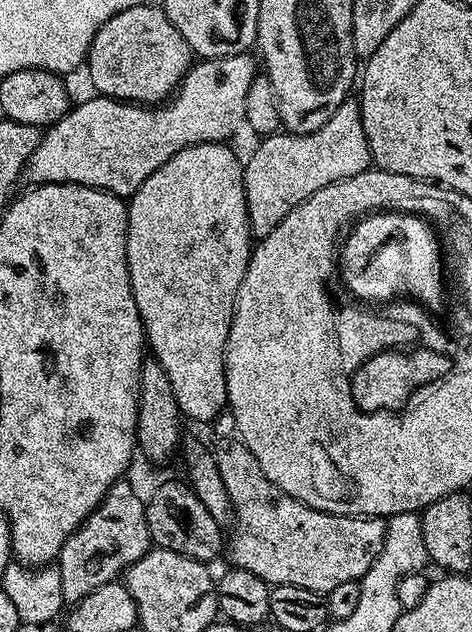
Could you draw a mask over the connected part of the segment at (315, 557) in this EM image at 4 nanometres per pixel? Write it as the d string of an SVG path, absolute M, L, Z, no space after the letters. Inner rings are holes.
M231 411L221 412L215 420L211 421L210 428L212 428L210 447L218 462L222 482L226 482L226 490L234 513L232 536L230 532L231 567L250 570L250 574L258 574L258 578L262 578L269 586L289 584L302 586L306 590L314 590L321 594L334 590L334 586L340 585L341 582L363 580L372 563L378 558L382 550L382 542L386 538L386 523L381 517L335 516L333 512L323 512L306 506L301 500L295 500L290 494L278 490L278 486L274 486L270 478L262 474L262 466L258 466L258 458L250 454L250 450L237 433Z

